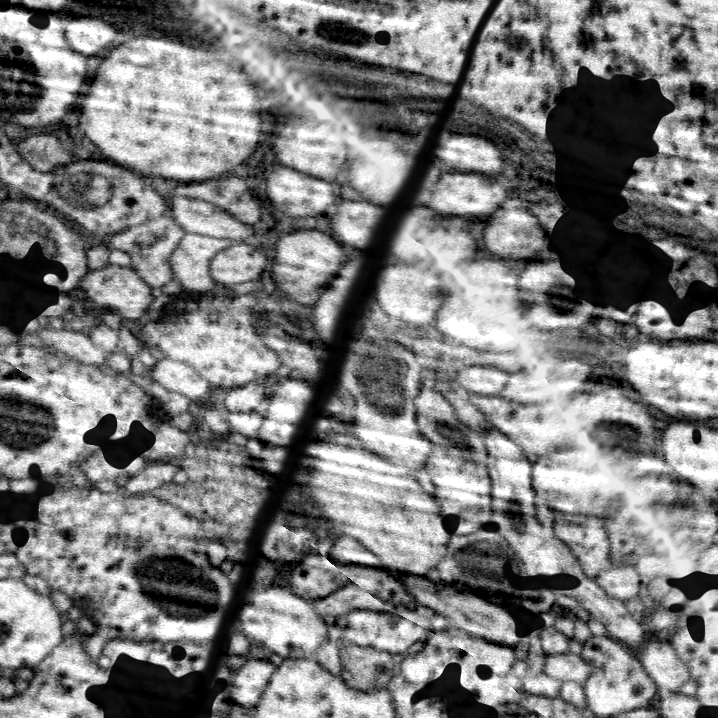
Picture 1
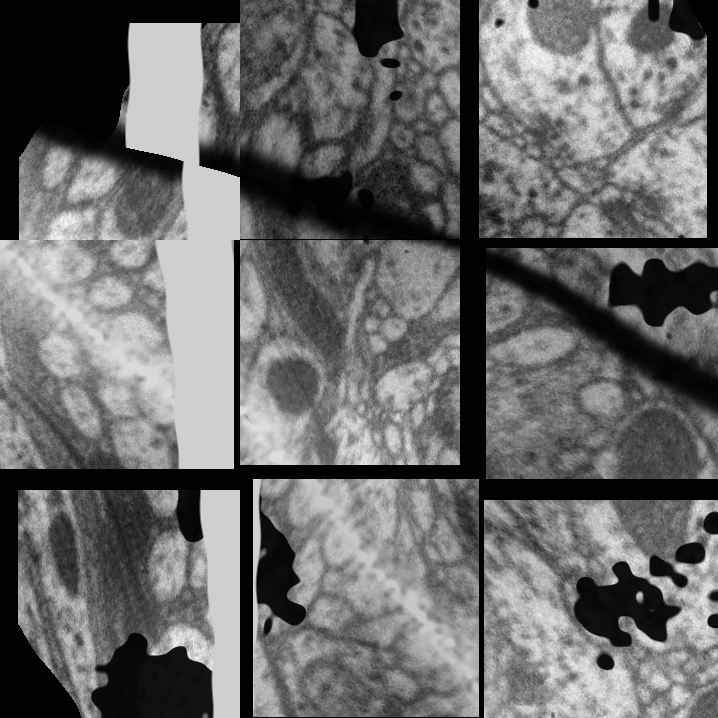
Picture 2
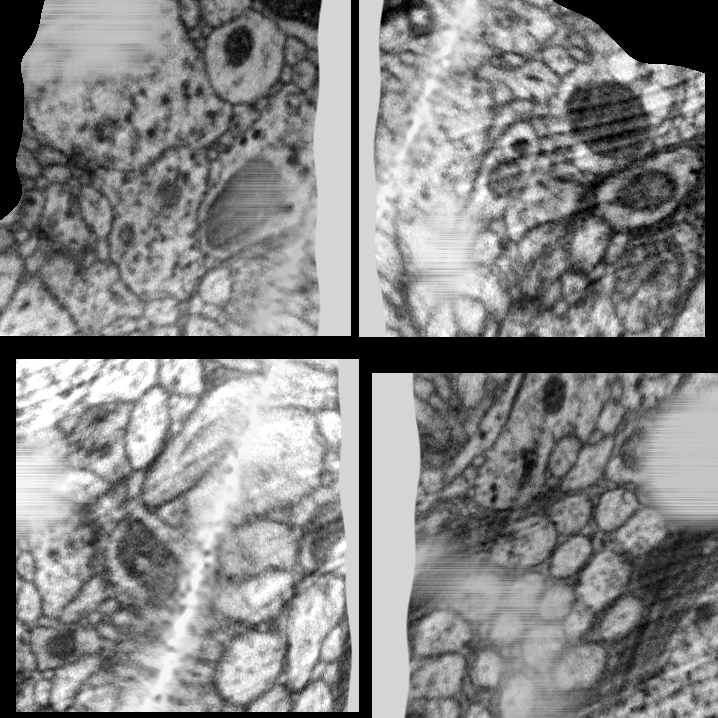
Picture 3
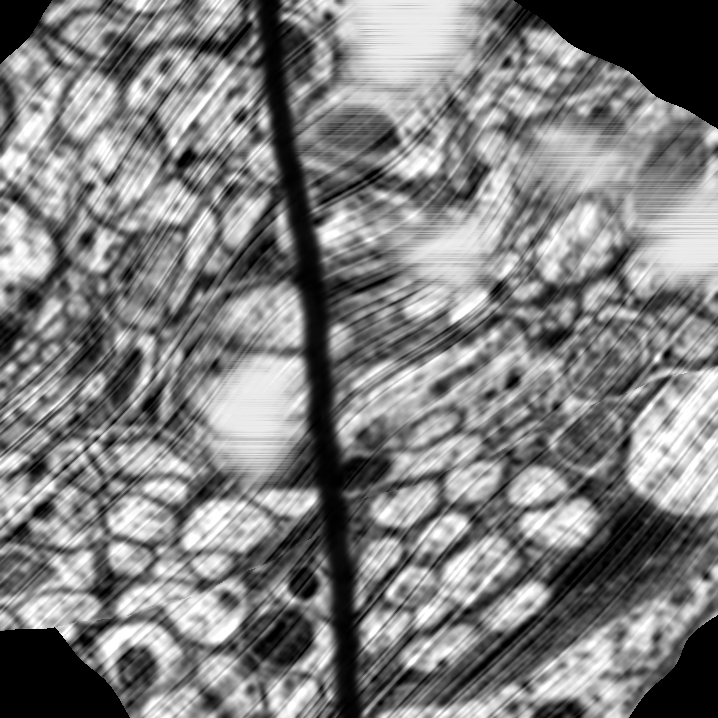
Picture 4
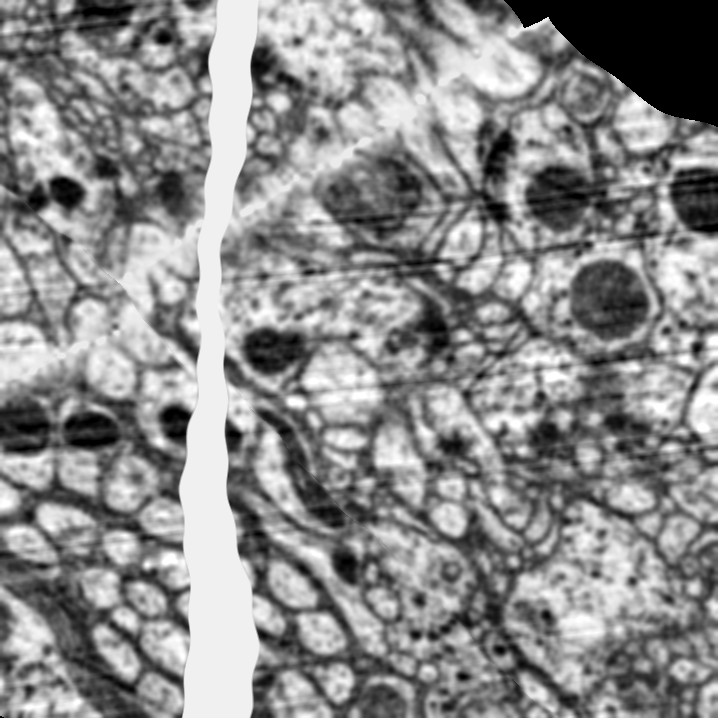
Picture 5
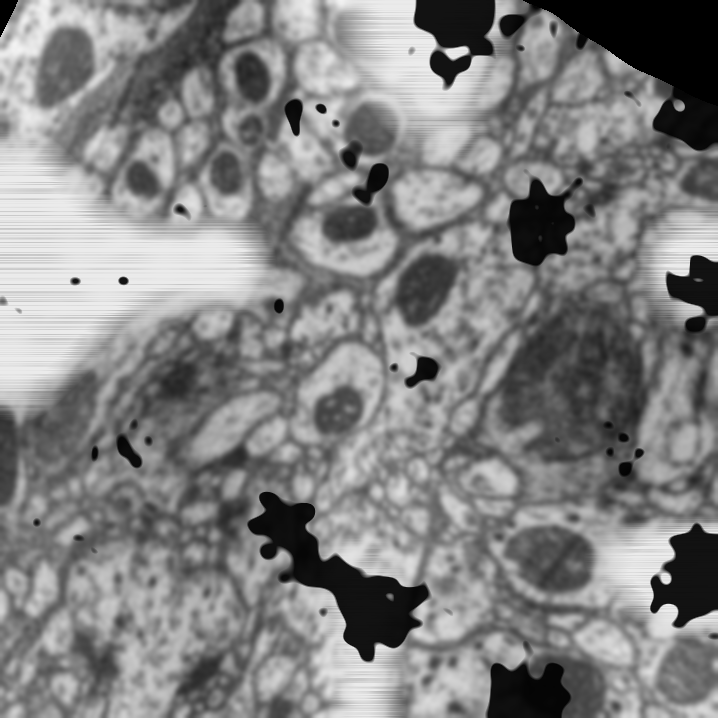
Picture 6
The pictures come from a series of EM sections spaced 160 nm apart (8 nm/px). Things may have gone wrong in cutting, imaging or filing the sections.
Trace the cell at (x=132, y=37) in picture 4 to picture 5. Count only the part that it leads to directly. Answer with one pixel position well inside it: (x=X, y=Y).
(x=610, y=150)

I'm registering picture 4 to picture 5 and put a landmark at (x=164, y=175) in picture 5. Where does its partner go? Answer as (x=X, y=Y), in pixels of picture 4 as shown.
(x=71, y=431)

